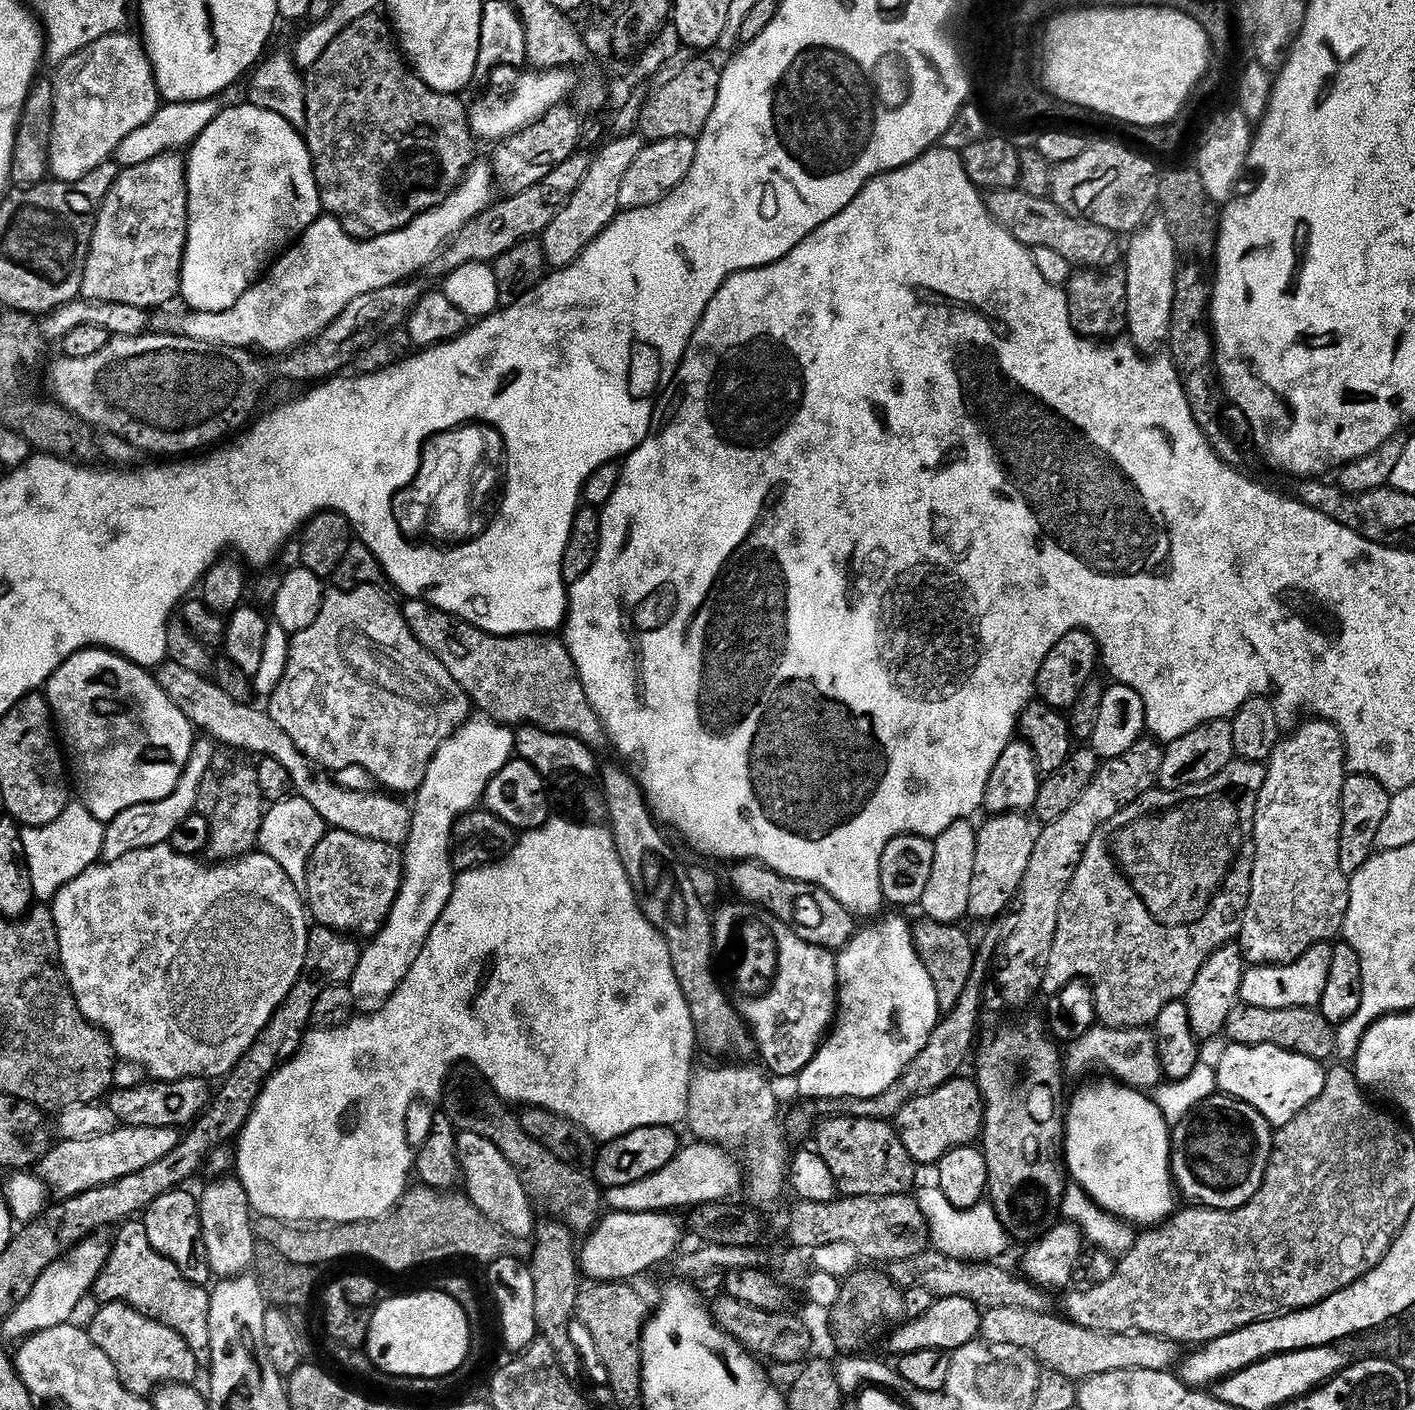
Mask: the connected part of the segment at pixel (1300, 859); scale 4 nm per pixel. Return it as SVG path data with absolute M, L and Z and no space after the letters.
M1308 718L1302 724L1289 731L1268 757L1264 785L1256 797L1252 835L1252 841L1256 843L1256 857L1252 867L1250 898L1238 937L1249 965L1288 964L1316 944L1335 941L1341 935L1348 909L1349 877L1344 875L1338 862L1342 786L1346 779L1344 735L1330 721L1321 718Z

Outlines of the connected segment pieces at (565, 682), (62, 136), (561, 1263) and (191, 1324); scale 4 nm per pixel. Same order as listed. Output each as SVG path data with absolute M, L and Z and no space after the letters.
M405 599L402 604L404 621L410 626L410 630L414 634L414 638L418 638L418 642L428 652L434 655L442 662L442 666L446 666L446 670L450 670L450 674L454 678L454 682L458 682L458 686L462 686L462 690L472 701L477 709L481 708L483 715L489 720L495 720L498 724L507 724L509 726L523 726L533 724L547 732L561 732L567 736L577 736L584 744L589 744L594 750L600 748L608 748L610 741L607 732L604 731L604 723L598 718L598 714L594 710L594 706L590 706L590 698L586 694L586 690L582 686L582 678L578 674L578 670L574 666L574 662L568 653L568 647L564 645L563 639L557 638L552 634L529 634L526 636L495 636L489 632L482 631L478 626L466 623L458 616L451 616L449 612L444 612L440 608L431 604L427 604L424 600Z
M117 34L98 38L84 52L59 65L55 69L52 93L54 94L54 114L52 115L52 139L48 141L48 168L57 181L73 184L90 170L102 166L115 157L119 144L134 130L145 126L162 105L160 87L156 84L156 71L152 68L152 59L141 37Z
M555 1218L541 1219L534 1233L534 1251L530 1261L530 1267L534 1274L534 1314L536 1315L536 1326L539 1335L554 1346L558 1362L562 1370L568 1375L569 1380L579 1381L580 1376L580 1352L576 1349L576 1344L572 1341L572 1324L576 1315L576 1303L578 1294L582 1287L582 1273L578 1263L578 1244L575 1244L574 1233L571 1228L560 1223Z
M133 1218L119 1225L116 1236L116 1244L111 1247L110 1256L105 1262L105 1268L97 1276L94 1287L94 1295L101 1305L105 1304L128 1304L136 1308L142 1314L170 1326L194 1350L196 1359L204 1362L212 1355L212 1343L210 1342L210 1302L212 1301L209 1289L199 1284L192 1284L180 1272L180 1268L170 1262L154 1246L150 1244L150 1238L146 1232L146 1226L139 1219Z

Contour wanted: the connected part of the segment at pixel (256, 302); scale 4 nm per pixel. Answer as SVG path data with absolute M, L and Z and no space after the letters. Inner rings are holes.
M473 163L464 179L460 181L460 185L446 198L446 202L442 202L437 208L432 208L428 212L423 212L421 216L410 221L405 228L399 228L390 234L374 236L371 240L357 240L345 230L337 217L321 215L320 219L314 221L304 231L303 236L269 267L266 275L257 280L250 290L246 290L246 294L242 294L242 298L238 298L234 306L230 306L230 310L221 312L164 310L151 317L151 327L207 344L249 350L255 349L254 346L257 344L261 348L259 349L261 353L291 353L297 346L308 344L324 332L356 298L370 294L374 290L381 290L382 287L402 284L409 278L415 277L417 275L415 272L427 269L428 264L443 250L444 245L460 233L462 226L466 226L466 222L478 218L478 214L492 207L494 197L497 195L496 188L498 192L498 180L493 173L491 163L480 163Z

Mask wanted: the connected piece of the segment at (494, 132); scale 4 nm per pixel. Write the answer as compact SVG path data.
M552 68L521 73L522 76L517 80L508 99L502 98L493 102L488 98L469 107L468 122L472 135L482 142L499 142L521 132L526 126L533 125L538 118L544 117L550 109L563 105L567 101L565 99L575 93L580 84L580 78L577 78L575 72L577 71L572 68Z

